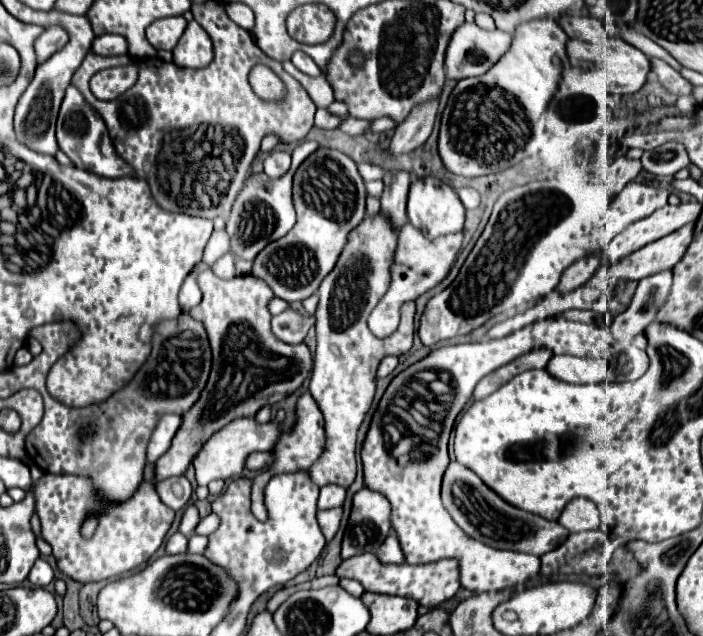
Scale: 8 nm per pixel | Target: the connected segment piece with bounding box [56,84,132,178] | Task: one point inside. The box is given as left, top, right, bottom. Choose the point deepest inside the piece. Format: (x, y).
(82, 136)

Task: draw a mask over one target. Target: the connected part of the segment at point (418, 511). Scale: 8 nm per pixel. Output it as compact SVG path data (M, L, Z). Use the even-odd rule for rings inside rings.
M556 316L530 324L528 328L522 328L500 340L438 348L430 352L424 360L400 372L390 382L366 434L362 446L362 462L366 486L384 494L392 504L392 526L400 536L400 546L404 548L406 562L424 564L442 558L458 558L460 582L466 590L472 592L514 588L538 576L538 556L512 550L496 550L486 544L480 544L478 540L472 540L470 536L464 536L458 524L454 524L454 520L450 518L448 510L442 506L440 486L442 476L450 464L448 438L456 416L472 398L476 384L496 368L512 362L520 354L526 354L528 350L534 350L538 346L546 346L554 354L610 358L612 342L612 334L608 338L608 332L596 324L582 324ZM400 422L406 424L408 434L416 444L416 456L410 456L406 462L394 456L396 442L392 438L392 428L400 428Z

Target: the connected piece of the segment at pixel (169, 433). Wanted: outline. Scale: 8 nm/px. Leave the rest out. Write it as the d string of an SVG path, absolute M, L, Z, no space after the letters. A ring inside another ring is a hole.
M164 414L160 416L146 448L146 462L154 464L166 450L168 444L172 442L172 436L176 434L176 428L180 426L180 416L178 414Z

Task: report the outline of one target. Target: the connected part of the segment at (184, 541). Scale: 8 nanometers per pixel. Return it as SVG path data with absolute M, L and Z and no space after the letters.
M180 532L172 534L166 542L166 552L168 554L182 554L182 552L186 552L186 548L188 548L188 538L182 536Z

